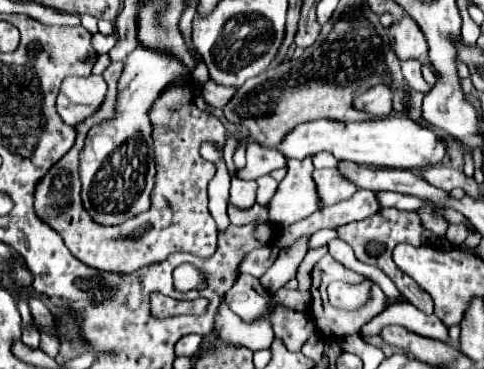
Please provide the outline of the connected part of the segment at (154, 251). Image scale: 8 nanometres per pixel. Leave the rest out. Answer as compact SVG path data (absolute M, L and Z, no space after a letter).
M123 61L119 63L111 63L103 77L109 85L109 91L107 91L107 97L101 105L101 109L85 119L83 123L77 125L77 141L75 145L65 153L63 159L59 159L43 177L43 181L39 181L39 185L35 187L35 213L41 217L41 221L45 221L51 229L55 229L65 245L69 247L69 251L85 261L85 263L91 263L91 267L97 267L97 269L103 269L103 271L115 271L115 273L133 273L137 271L139 267L145 267L145 265L151 265L151 263L157 263L157 261L163 261L167 259L169 253L175 253L175 251L189 251L189 253L195 253L199 257L209 257L215 253L217 249L217 225L207 209L207 185L209 181L213 179L215 175L215 165L207 159L203 159L199 155L199 145L203 141L217 141L221 147L225 143L225 127L223 123L211 115L209 111L201 111L197 105L195 105L195 83L193 81L187 81L187 85L171 85L167 87L163 93L159 93L159 97L153 101L151 105L151 125L153 125L153 143L155 143L155 165L157 165L157 175L155 175L155 187L151 191L151 209L147 213L139 213L139 217L133 217L131 221L125 221L123 225L97 225L91 215L87 213L87 209L83 209L83 201L81 201L81 179L79 179L79 153L83 149L83 143L85 143L85 137L89 133L89 129L97 123L97 121L107 121L115 115L115 101L117 101L117 81L123 73Z

